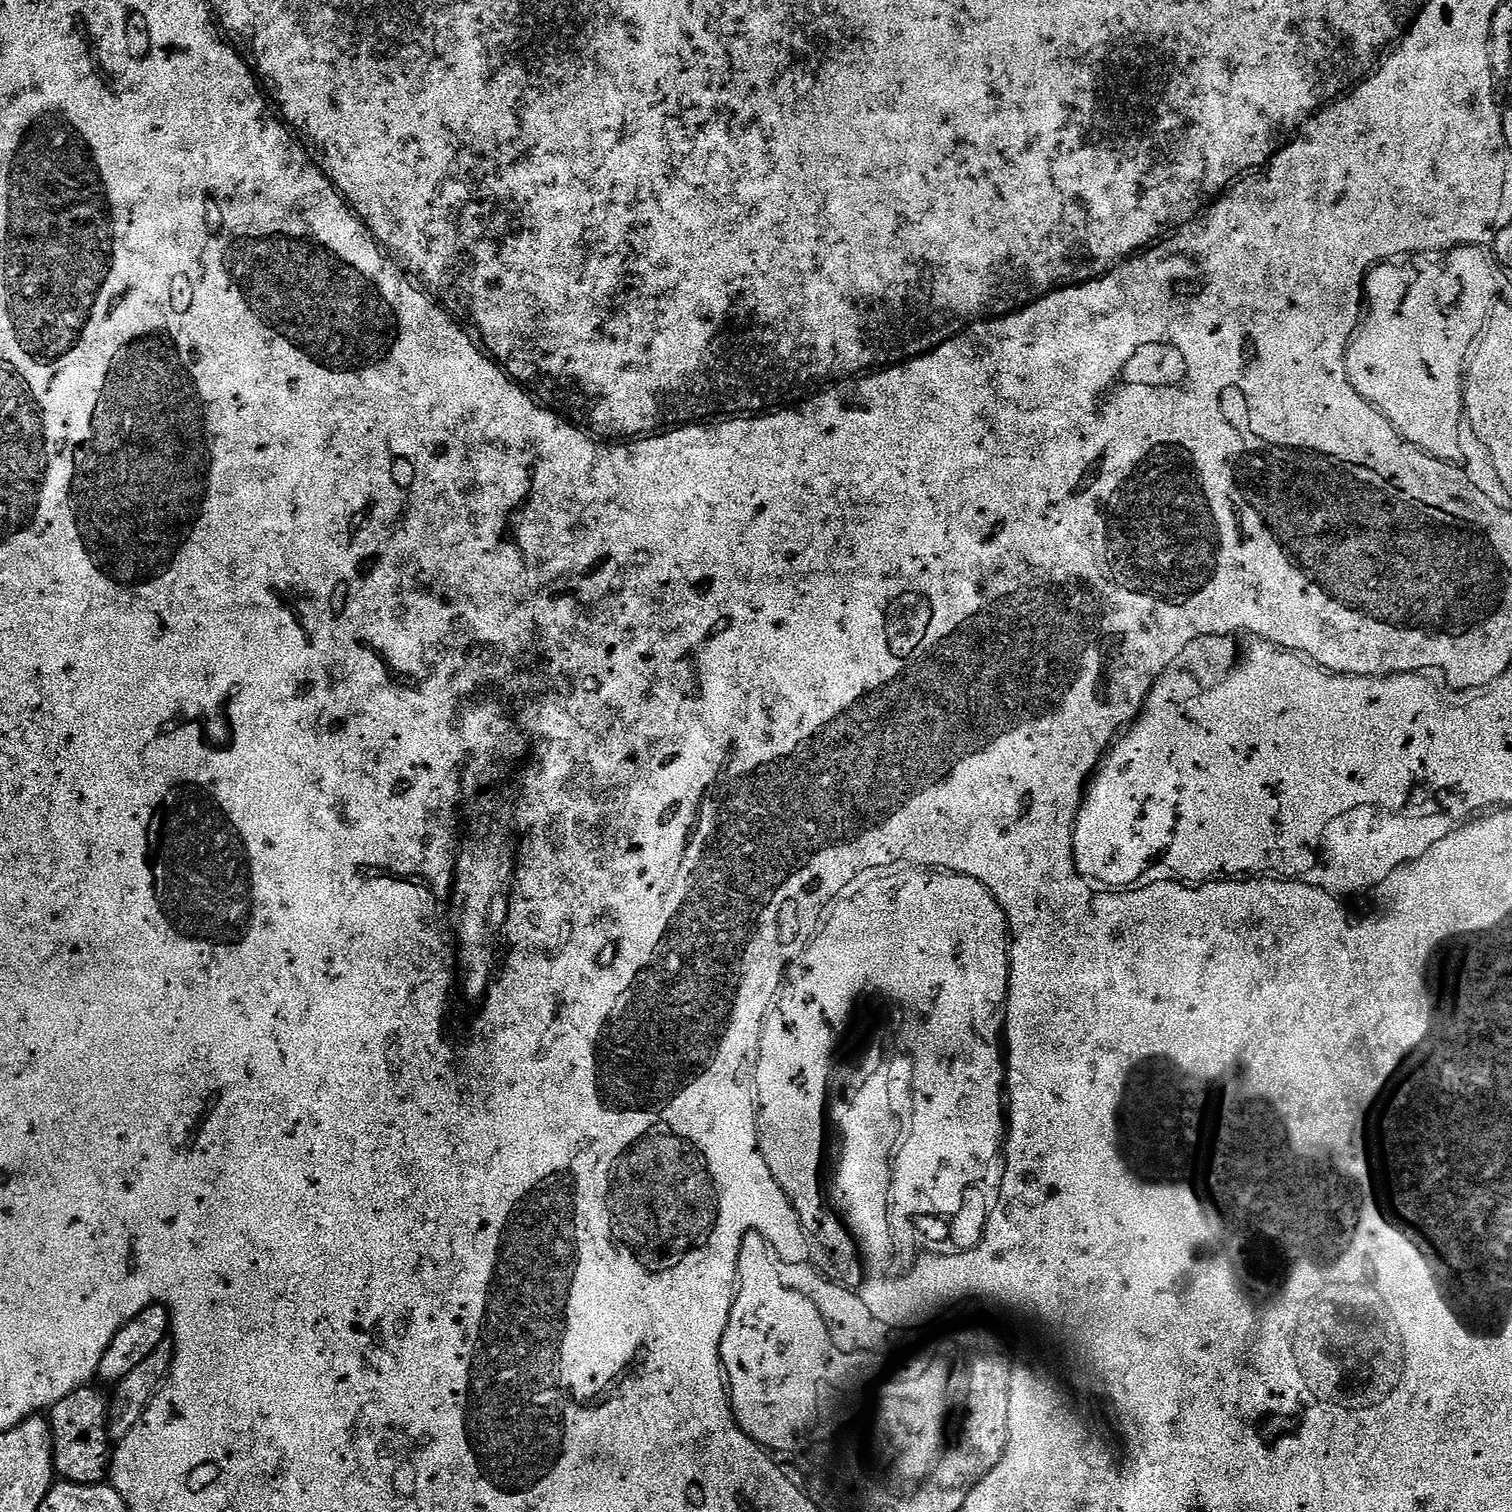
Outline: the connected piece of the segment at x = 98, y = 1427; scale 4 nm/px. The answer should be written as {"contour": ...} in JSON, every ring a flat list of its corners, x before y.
{"contour":[[93,1386,66,1394,50,1410,52,1426,52,1467,61,1481,69,1484,99,1484,109,1475,114,1451,108,1437,109,1397]]}

